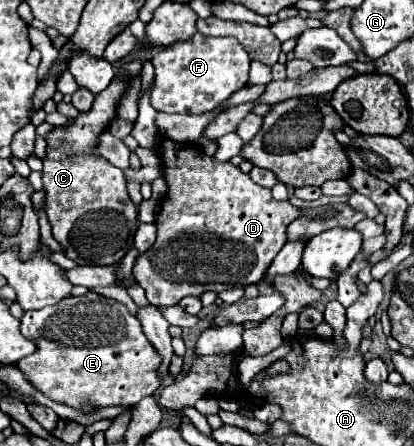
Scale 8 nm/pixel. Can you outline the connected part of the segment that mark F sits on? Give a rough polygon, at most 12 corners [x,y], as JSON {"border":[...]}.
{"border":[[233,37],[189,39],[151,57],[151,105],[199,115],[247,85]]}

